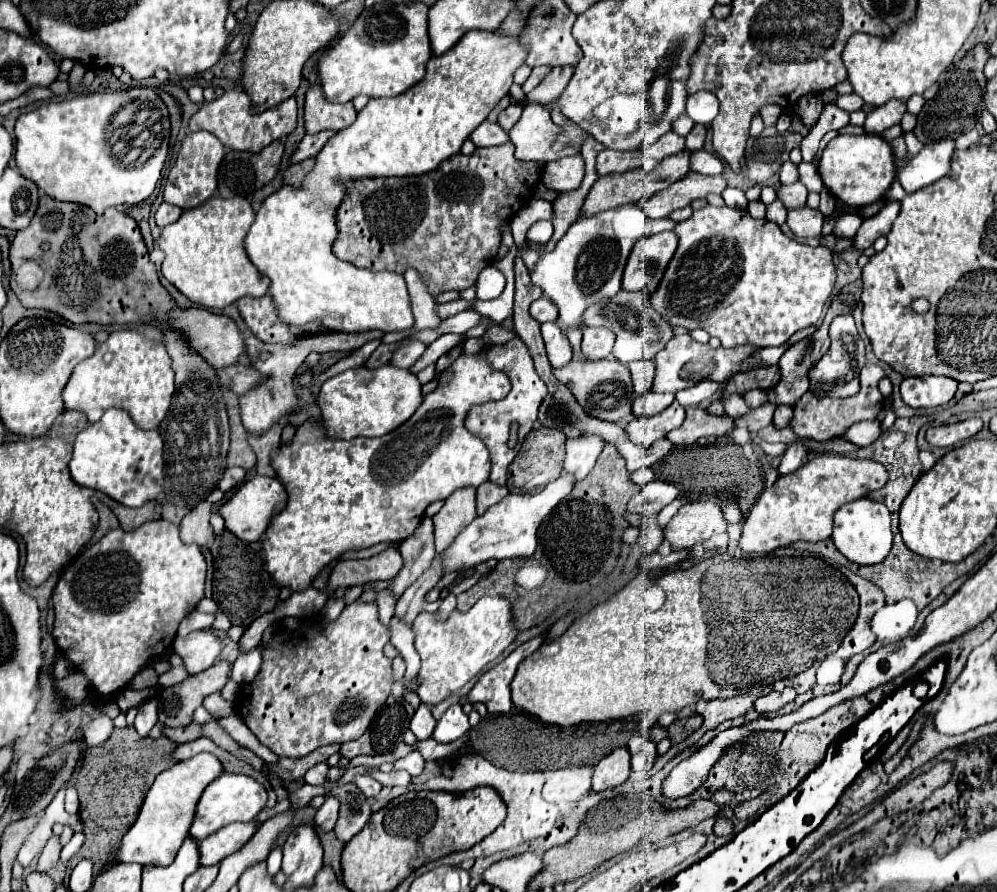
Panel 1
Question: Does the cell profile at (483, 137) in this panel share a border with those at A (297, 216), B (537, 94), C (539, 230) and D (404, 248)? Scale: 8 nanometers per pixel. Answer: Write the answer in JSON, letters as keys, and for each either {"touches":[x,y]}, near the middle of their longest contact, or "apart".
{"A":{"touches":[476,127]},"B":"apart","C":"apart","D":{"touches":[492,146]}}

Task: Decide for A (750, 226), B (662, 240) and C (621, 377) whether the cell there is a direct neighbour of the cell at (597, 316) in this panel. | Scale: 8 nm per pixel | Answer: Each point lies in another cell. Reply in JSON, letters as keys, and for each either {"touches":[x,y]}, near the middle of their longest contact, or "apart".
{"A":{"touches":[659,312]},"B":{"touches":[635,291]},"C":{"touches":[621,362]}}

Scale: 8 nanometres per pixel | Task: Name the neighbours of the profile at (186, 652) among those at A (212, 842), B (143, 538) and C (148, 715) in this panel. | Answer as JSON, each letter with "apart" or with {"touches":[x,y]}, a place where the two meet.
{"A":"apart","B":{"touches":[172,643]},"C":"apart"}

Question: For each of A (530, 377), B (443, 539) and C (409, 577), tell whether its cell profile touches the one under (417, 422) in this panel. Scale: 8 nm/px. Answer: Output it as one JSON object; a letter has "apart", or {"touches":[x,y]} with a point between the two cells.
{"A":{"touches":[484,403]},"B":{"touches":[460,488]},"C":{"touches":[414,530]}}

